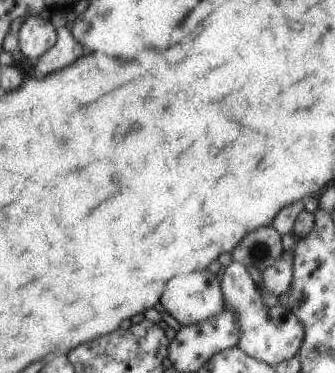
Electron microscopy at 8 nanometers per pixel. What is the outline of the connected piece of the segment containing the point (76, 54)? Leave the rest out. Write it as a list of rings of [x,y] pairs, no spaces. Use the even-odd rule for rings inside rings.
[[[66,27],[56,29],[56,41],[55,44],[39,58],[39,64],[37,64],[37,72],[41,76],[47,76],[51,72],[57,72],[69,64],[73,64],[77,58],[81,58],[83,54],[83,48],[79,48],[77,42]]]

